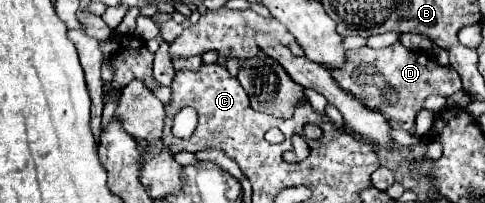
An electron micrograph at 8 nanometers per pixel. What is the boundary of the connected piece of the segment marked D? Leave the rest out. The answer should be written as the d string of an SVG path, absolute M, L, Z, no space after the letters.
M395 42L389 48L369 48L363 46L359 50L347 52L347 66L343 70L331 72L333 78L343 86L345 90L351 90L365 106L371 106L373 110L379 110L391 128L411 132L415 126L415 116L423 108L423 102L431 94L439 94L449 98L451 94L461 90L459 74L453 68L445 68L435 62L431 54L415 52L405 48L401 42Z

